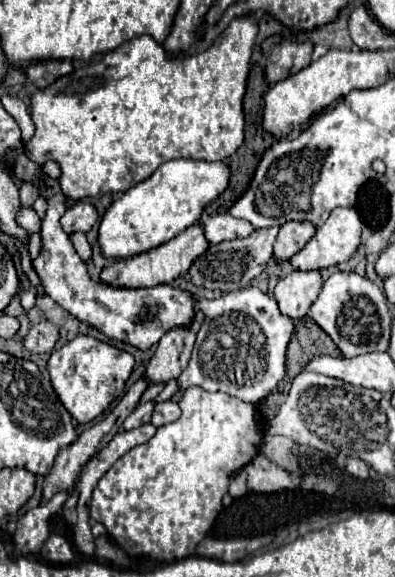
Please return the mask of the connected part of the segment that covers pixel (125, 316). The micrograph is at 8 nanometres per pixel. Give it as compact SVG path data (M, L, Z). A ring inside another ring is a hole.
M58 195L58 201L48 203L48 211L40 229L42 249L38 257L32 259L32 267L42 281L42 287L58 305L62 305L76 319L96 327L110 339L130 343L142 351L148 351L152 345L156 345L172 327L188 327L188 323L192 323L192 315L196 315L196 303L192 293L186 289L174 285L156 285L150 289L116 289L102 283L92 283L86 263L78 257L70 237L60 229L58 221L64 211L64 195Z

